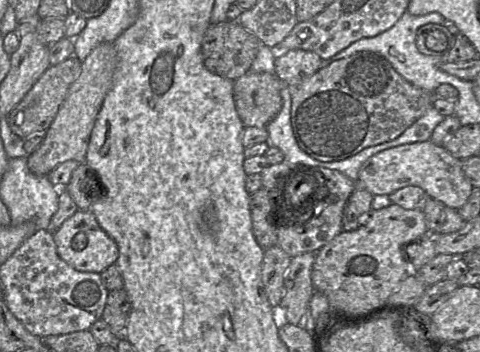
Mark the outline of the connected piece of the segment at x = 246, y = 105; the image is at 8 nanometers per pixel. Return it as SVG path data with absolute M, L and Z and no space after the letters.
M249 71L234 81L234 100L245 127L264 128L282 109L284 83L271 73Z

